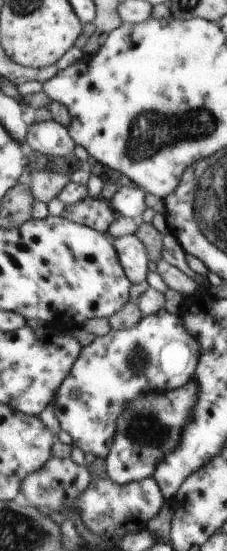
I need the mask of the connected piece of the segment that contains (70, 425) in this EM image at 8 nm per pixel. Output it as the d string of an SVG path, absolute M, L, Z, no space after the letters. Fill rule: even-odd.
M165 307L155 315L145 316L131 329L112 329L109 335L96 337L85 346L59 388L53 411L60 427L73 437L74 447L106 460L127 403L139 401L143 393L165 393L187 385L194 379L199 361L199 339L187 331L183 314L171 313ZM75 391L79 391L79 397L73 395Z

